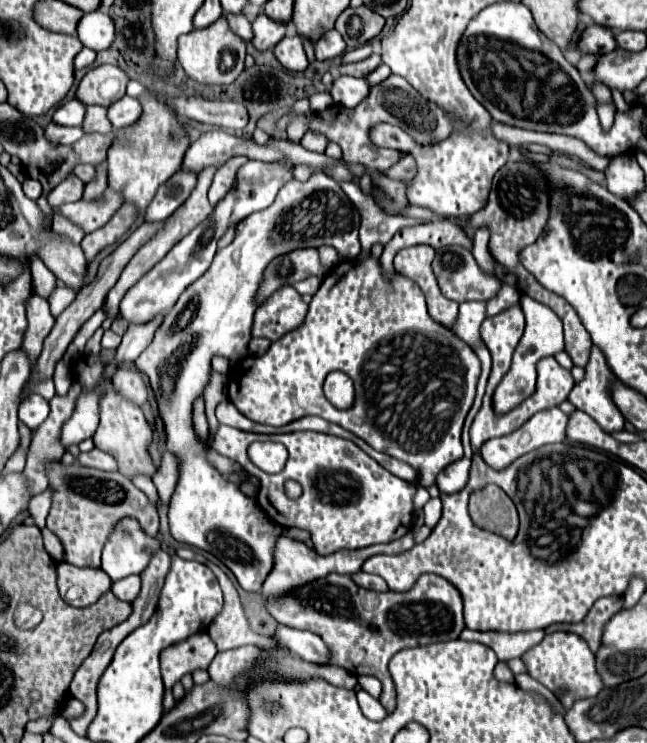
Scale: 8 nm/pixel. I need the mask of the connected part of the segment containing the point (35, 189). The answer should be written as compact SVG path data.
M27 178L27 180L23 182L23 192L25 192L25 196L27 196L27 198L31 198L31 200L37 200L37 198L41 196L41 184L39 184L37 180L31 180L31 178Z

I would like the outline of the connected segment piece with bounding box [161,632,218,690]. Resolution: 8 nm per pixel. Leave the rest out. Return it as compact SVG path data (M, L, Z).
M199 632L197 636L187 638L187 642L165 648L161 652L161 674L165 688L171 690L185 674L207 670L217 653L217 646L211 642L207 632Z

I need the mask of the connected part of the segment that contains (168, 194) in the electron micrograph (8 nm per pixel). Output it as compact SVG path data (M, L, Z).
M179 170L177 174L173 174L167 180L167 184L163 184L157 190L153 202L145 210L145 220L155 222L169 218L189 198L191 190L195 188L195 182L197 182L197 174L191 170Z

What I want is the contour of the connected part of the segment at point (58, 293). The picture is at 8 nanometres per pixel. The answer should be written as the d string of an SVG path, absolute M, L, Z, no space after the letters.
M55 288L49 296L49 306L51 306L51 314L59 316L71 302L75 300L75 292L69 288Z

